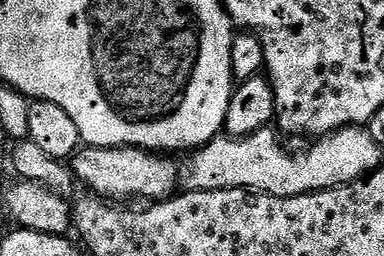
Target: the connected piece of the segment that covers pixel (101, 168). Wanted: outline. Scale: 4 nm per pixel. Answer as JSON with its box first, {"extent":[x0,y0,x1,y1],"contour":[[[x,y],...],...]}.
{"extent":[73,147,181,202],"contour":[[[80,147],[73,157],[73,173],[76,181],[83,184],[96,196],[112,202],[154,202],[176,195],[181,184],[181,168],[174,164],[172,157],[158,152],[148,152],[146,148],[92,148]]]}

